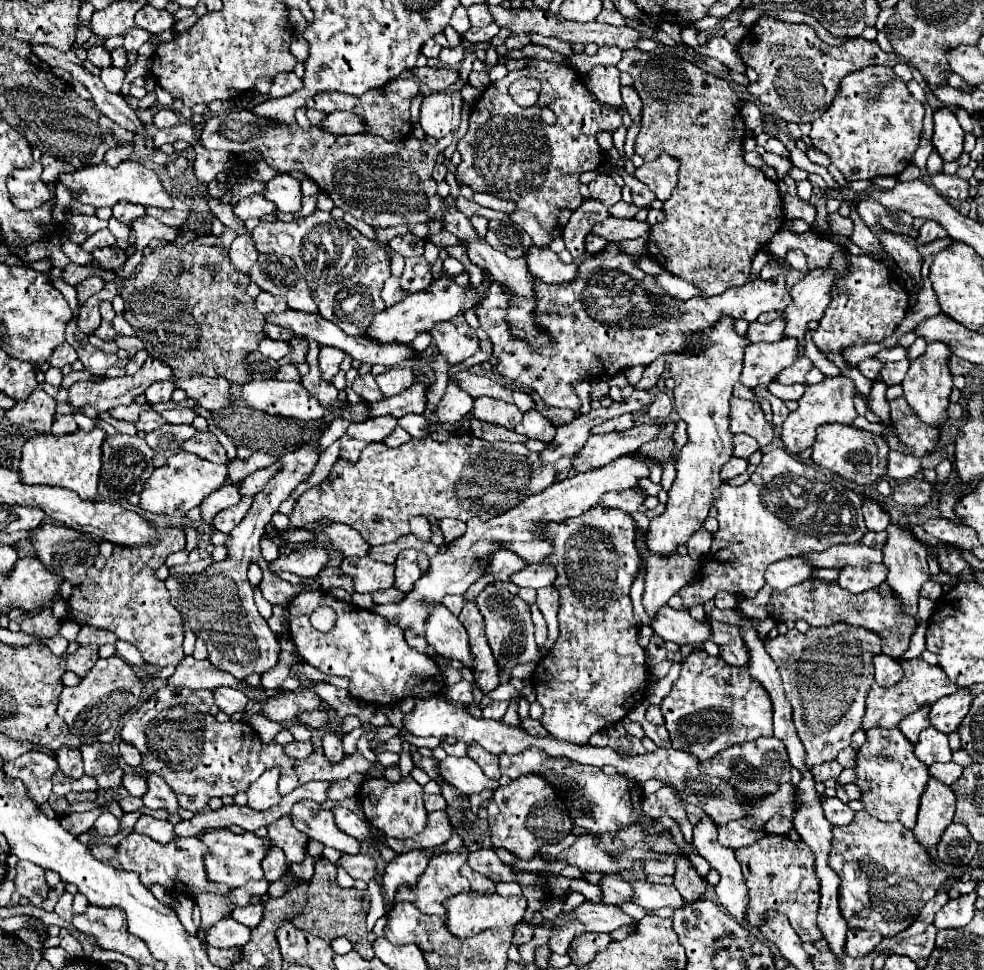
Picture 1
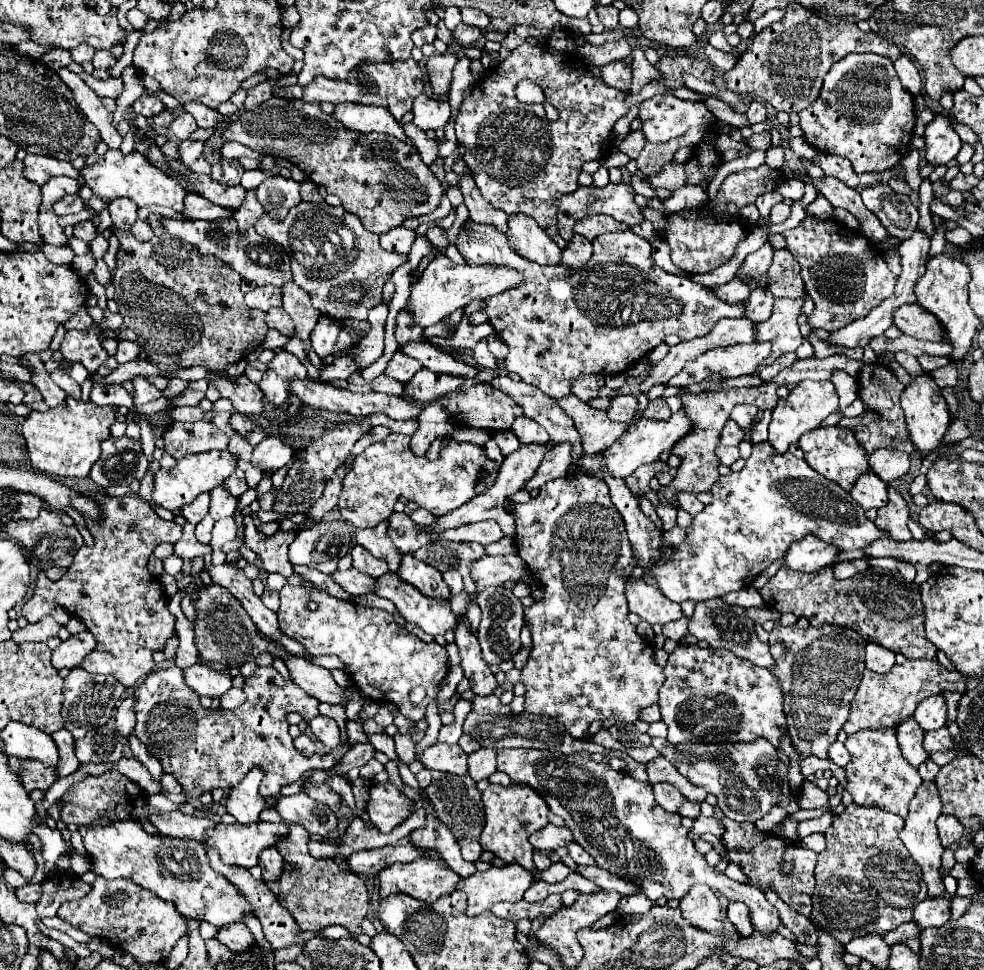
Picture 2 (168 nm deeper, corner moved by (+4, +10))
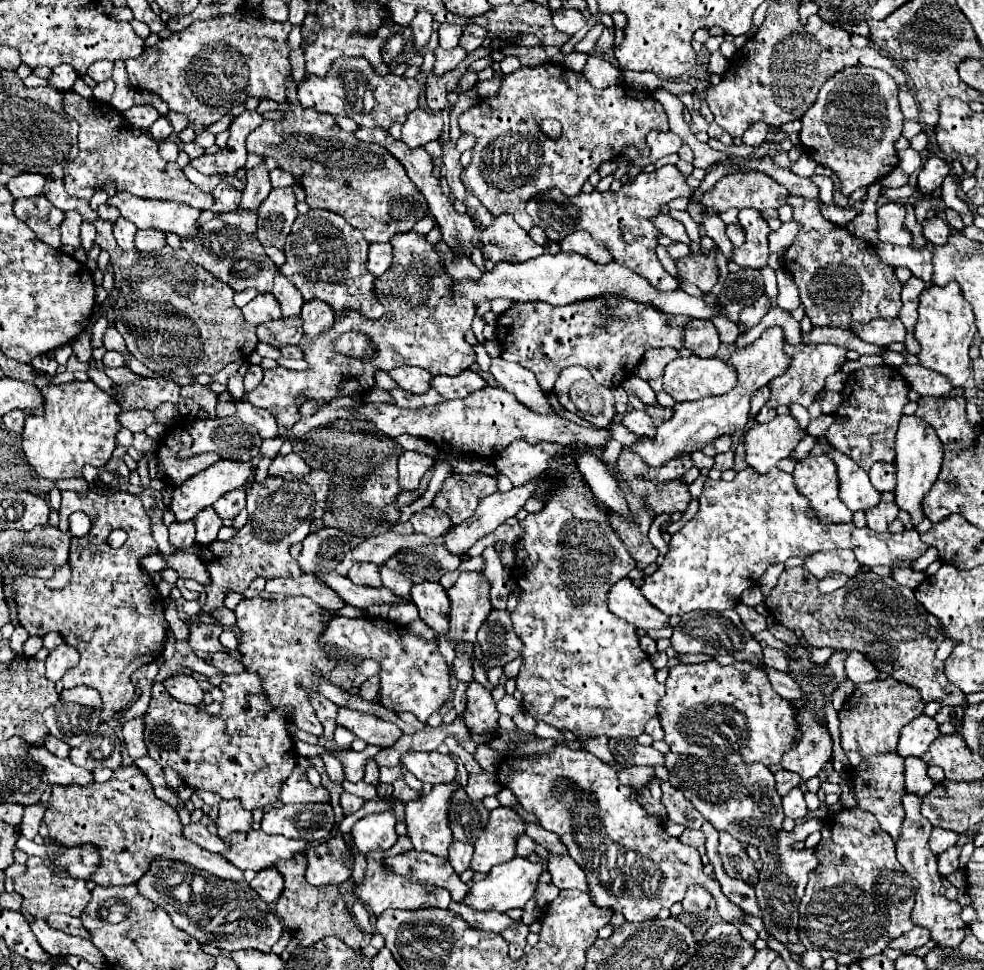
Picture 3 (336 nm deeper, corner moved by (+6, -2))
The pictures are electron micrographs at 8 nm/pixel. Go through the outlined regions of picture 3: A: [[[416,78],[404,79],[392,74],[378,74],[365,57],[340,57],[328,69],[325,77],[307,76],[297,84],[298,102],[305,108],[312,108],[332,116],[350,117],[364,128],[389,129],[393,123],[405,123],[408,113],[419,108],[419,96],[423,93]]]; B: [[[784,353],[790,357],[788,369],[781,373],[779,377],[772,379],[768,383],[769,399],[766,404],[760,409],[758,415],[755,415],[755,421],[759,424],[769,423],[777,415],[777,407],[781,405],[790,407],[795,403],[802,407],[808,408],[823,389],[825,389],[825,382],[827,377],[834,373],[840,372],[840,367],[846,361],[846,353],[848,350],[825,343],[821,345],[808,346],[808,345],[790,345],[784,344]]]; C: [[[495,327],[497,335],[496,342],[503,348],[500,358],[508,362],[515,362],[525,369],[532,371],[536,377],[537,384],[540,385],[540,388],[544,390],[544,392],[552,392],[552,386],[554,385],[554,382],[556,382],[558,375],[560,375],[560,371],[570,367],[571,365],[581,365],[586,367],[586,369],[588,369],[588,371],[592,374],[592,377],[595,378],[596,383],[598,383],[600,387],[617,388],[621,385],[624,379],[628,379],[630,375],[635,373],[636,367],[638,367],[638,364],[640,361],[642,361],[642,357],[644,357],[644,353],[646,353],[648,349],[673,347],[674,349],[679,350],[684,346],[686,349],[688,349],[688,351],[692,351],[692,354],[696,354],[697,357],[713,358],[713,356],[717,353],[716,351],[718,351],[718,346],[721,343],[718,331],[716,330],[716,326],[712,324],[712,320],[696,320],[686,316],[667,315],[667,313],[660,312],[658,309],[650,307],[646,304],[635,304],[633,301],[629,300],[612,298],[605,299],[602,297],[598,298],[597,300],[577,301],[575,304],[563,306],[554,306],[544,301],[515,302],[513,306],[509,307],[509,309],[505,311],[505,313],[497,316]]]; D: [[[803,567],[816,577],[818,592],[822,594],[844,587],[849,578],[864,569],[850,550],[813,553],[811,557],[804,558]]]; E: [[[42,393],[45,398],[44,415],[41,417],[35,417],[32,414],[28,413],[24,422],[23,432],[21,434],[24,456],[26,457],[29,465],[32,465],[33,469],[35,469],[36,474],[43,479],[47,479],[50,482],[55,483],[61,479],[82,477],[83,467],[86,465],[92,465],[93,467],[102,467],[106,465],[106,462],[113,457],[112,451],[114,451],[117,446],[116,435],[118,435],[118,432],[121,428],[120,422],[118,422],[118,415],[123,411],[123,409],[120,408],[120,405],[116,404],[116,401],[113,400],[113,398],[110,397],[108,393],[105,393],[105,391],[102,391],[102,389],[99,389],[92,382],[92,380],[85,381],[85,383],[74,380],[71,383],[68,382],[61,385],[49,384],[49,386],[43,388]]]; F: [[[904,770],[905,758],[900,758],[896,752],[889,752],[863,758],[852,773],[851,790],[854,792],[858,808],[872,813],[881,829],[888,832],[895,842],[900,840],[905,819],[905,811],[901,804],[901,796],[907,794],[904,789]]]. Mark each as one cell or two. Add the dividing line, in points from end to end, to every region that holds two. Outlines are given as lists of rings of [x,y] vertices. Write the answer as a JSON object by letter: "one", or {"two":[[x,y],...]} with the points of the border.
{"A":"one","B":"one","C":{"two":[[690,317],[683,324],[683,345]]},"D":{"two":[[849,577],[841,572],[833,572],[818,580]]},"E":"one","F":"one"}

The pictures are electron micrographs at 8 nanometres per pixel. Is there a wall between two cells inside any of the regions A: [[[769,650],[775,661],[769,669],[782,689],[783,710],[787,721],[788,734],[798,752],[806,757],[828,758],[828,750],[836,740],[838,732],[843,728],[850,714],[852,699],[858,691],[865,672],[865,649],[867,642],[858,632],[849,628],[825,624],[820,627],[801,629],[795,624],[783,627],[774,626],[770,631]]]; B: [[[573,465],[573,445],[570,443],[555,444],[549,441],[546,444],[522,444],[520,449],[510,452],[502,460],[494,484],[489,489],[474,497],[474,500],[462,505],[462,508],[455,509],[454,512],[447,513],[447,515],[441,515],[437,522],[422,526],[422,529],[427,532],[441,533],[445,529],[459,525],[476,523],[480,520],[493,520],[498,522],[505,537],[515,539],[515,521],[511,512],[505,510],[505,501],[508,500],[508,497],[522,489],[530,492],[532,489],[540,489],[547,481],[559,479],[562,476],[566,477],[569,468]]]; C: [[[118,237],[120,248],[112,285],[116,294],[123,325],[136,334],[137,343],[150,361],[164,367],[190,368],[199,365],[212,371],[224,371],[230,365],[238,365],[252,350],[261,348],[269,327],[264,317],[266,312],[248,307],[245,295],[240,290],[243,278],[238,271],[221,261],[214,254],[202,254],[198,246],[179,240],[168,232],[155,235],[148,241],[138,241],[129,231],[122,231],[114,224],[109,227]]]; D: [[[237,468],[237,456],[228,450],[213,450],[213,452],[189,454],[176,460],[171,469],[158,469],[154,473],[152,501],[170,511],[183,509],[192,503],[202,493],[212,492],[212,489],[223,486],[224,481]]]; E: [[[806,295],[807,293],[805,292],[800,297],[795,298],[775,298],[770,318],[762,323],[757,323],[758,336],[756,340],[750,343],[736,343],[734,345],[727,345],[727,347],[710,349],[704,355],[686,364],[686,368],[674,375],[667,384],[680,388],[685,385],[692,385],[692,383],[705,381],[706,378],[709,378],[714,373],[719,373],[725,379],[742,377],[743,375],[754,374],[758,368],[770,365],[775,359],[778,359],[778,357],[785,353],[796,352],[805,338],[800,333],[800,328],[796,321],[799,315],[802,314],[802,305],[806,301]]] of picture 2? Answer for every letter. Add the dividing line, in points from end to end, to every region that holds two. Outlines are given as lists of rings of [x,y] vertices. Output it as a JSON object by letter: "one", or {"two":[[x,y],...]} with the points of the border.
{"A":"one","B":{"two":[[555,444],[542,457],[541,463],[523,488]]},"C":"one","D":"one","E":{"two":[[755,340],[768,341],[772,345],[769,354],[763,362],[764,364]]}}

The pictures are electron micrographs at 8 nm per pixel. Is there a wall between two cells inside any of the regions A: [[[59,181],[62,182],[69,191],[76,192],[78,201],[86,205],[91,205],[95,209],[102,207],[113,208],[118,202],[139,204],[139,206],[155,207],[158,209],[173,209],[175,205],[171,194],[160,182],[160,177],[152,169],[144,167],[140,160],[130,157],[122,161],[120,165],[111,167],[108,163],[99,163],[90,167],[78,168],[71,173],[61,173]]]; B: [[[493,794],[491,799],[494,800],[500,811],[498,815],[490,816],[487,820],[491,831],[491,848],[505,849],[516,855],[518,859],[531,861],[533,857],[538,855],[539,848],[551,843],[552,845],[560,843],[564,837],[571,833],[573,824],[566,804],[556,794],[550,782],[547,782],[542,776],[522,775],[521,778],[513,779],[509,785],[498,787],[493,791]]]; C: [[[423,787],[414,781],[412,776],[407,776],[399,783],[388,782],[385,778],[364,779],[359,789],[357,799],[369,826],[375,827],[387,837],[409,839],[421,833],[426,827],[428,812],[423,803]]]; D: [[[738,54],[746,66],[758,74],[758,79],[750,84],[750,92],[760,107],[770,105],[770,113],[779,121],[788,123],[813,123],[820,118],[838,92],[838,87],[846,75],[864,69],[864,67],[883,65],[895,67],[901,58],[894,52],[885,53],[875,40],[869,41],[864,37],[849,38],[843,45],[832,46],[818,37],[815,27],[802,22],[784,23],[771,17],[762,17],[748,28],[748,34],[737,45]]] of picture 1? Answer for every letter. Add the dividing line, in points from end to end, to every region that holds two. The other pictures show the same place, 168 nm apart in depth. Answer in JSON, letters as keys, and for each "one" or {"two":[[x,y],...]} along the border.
{"A":"one","B":"one","C":"one","D":"one"}

